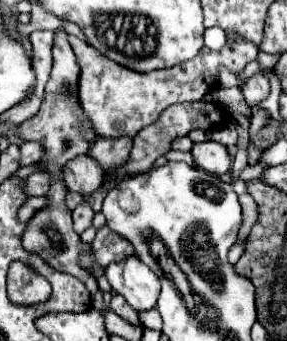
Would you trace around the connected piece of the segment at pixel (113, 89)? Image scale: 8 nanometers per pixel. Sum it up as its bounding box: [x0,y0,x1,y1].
[69,35,257,139]

